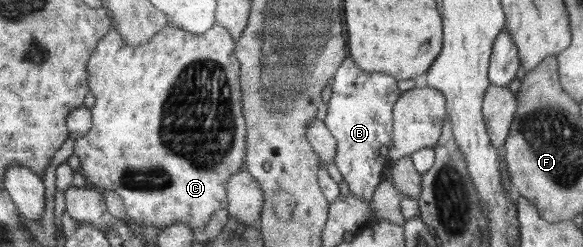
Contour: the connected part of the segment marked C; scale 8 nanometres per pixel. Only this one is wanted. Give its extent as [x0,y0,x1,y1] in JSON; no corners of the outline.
[75,22,247,229]

